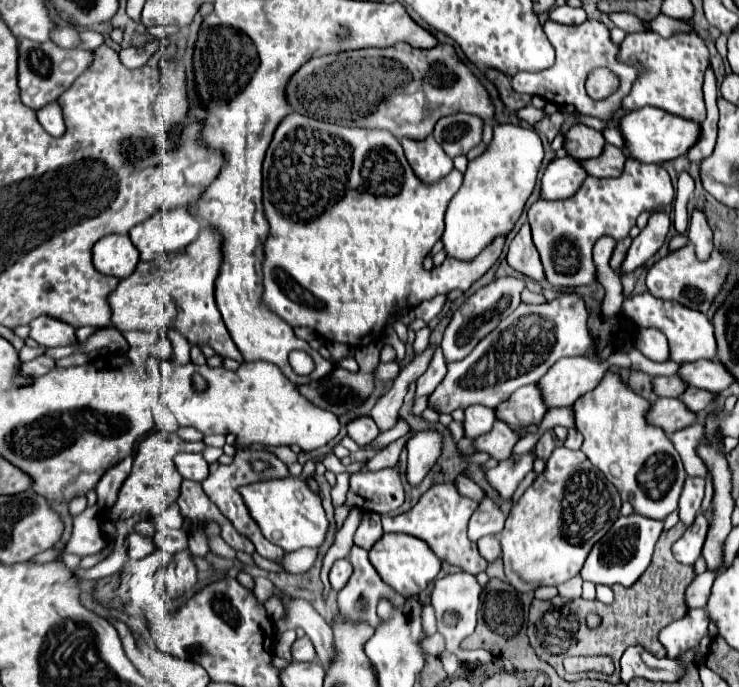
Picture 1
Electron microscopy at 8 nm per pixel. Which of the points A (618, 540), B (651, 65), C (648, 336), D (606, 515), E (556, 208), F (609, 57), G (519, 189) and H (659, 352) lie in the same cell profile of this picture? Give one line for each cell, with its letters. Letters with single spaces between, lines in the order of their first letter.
A
B
C H
D
E
F
G

